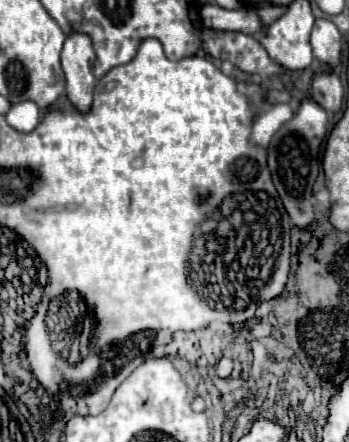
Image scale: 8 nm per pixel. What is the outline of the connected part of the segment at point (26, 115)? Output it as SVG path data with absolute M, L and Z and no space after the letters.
M23 101L23 103L13 105L5 117L7 117L7 123L13 129L17 129L21 133L31 133L39 125L41 111L39 111L39 107L35 103Z

